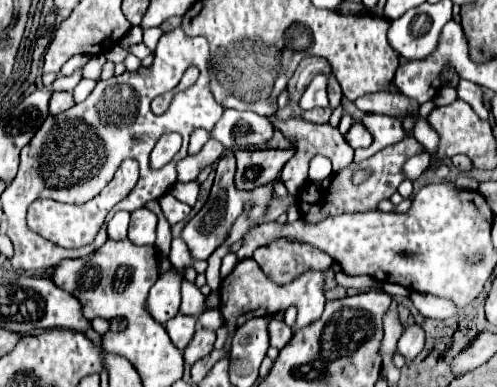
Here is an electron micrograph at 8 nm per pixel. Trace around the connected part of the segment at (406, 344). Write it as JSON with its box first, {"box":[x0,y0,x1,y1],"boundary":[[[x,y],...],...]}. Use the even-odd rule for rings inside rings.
{"box":[398,325,424,361],"boundary":[[[408,325],[404,335],[398,341],[398,353],[406,357],[406,361],[412,361],[420,351],[424,349],[424,331],[420,325]]]}

